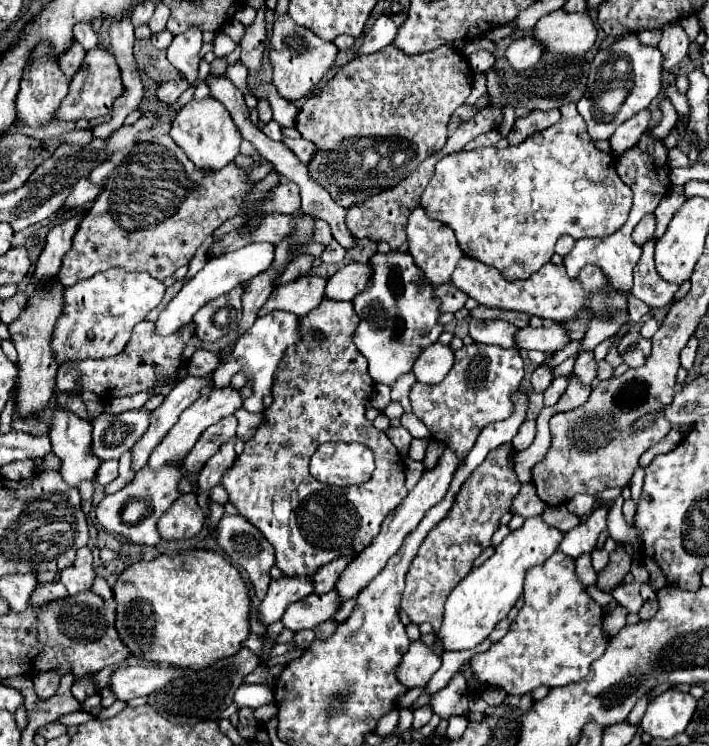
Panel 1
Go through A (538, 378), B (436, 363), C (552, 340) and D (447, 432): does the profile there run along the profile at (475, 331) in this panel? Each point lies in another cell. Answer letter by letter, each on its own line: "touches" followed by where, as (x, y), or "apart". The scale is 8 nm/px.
A: apart
B: apart
C: touches (515, 339)
D: touches (494, 345)

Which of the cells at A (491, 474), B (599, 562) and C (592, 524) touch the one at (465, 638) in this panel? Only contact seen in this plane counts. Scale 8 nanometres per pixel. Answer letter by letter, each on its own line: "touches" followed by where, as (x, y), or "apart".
A: touches (448, 596)
B: apart
C: touches (560, 541)

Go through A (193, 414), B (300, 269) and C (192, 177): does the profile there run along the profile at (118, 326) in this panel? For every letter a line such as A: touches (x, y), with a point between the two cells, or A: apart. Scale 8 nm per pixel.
A: apart
B: apart
C: touches (118, 267)

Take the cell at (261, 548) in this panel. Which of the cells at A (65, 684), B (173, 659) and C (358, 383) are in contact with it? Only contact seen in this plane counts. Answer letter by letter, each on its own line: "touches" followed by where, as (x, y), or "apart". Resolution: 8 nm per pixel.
A: apart
B: touches (228, 558)
C: touches (261, 532)

